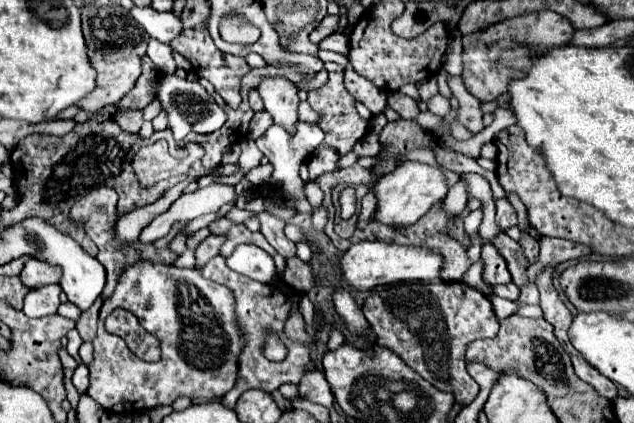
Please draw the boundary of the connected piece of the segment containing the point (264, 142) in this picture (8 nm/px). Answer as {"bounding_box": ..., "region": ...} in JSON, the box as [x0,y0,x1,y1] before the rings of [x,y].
{"bounding_box":[255,123,325,213],"region":[[[297,123],[297,135],[293,135],[293,137],[283,127],[271,125],[265,131],[265,135],[261,135],[255,141],[259,151],[269,159],[269,163],[275,165],[275,179],[283,181],[283,189],[295,195],[293,203],[297,205],[299,213],[311,211],[311,205],[309,205],[309,201],[305,199],[305,193],[303,193],[305,183],[299,179],[299,167],[303,165],[303,159],[307,159],[317,149],[317,145],[323,141],[323,135],[325,133],[317,125],[307,125],[307,123]]]}

